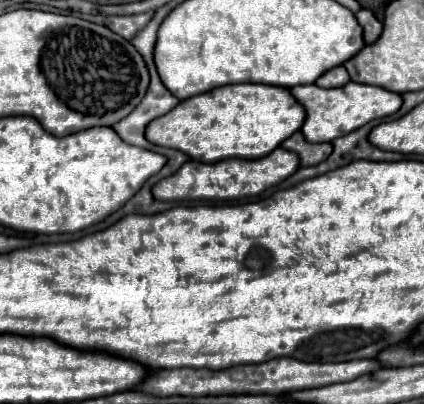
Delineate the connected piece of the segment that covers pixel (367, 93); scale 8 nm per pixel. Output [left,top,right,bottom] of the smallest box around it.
[290,82,402,142]

